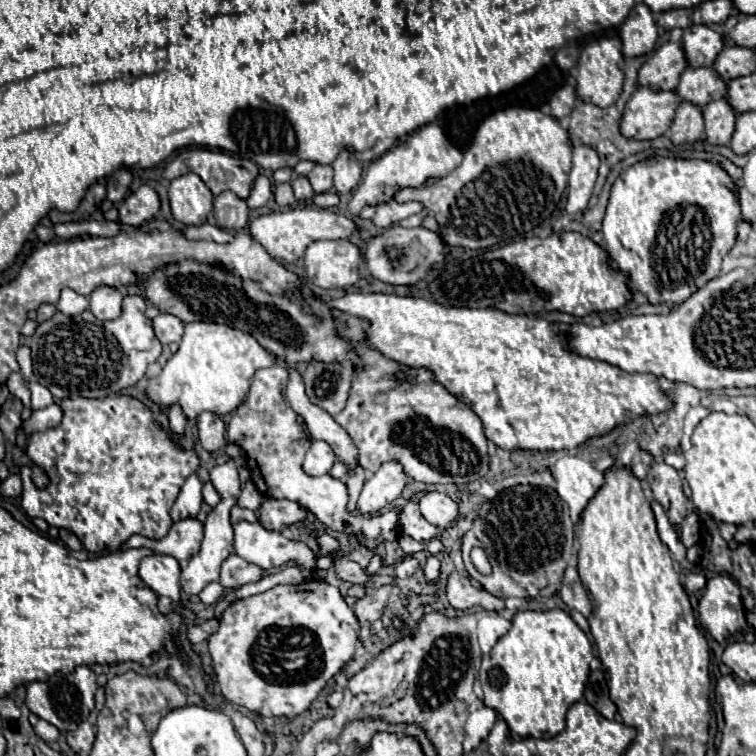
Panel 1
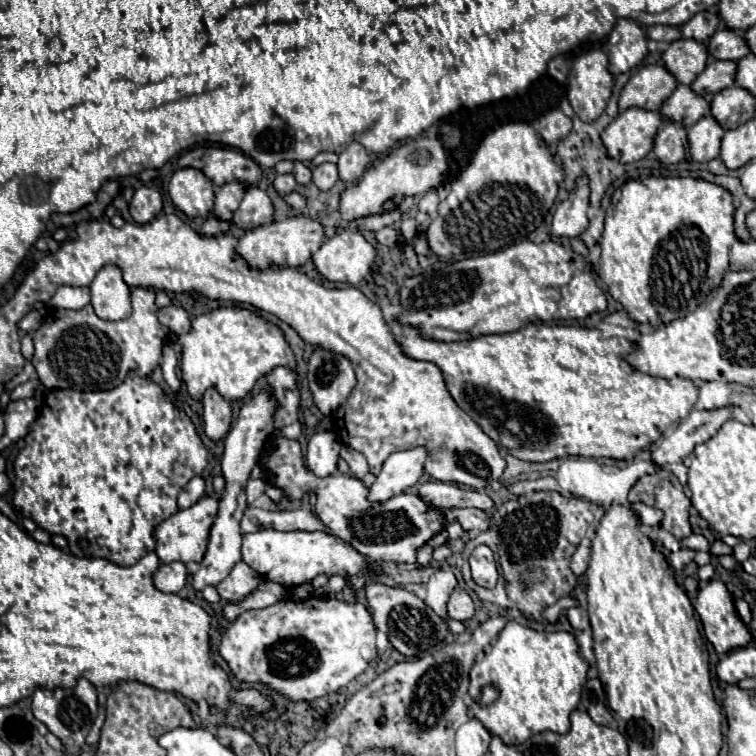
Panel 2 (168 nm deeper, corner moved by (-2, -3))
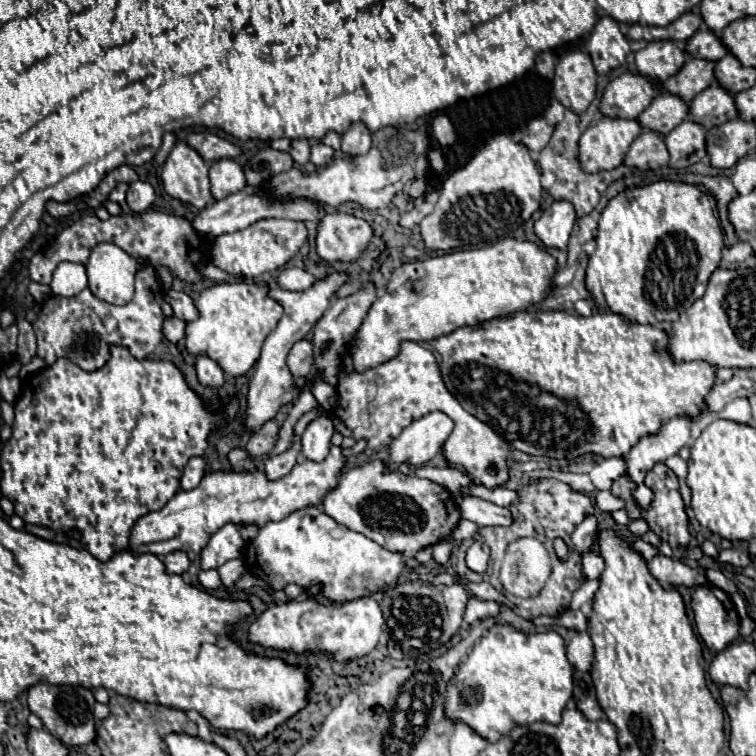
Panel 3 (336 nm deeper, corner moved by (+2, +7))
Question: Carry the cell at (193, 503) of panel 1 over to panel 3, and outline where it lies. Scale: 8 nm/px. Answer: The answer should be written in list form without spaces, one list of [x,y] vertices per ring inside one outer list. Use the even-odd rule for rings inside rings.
[[[200,456],[192,458],[192,460],[186,464],[184,474],[182,474],[182,480],[180,480],[182,490],[192,490],[192,488],[196,488],[196,486],[200,484],[200,480],[202,480],[202,476],[204,476],[204,470],[206,470],[204,466],[206,466],[206,464],[204,464],[204,458],[200,458]]]

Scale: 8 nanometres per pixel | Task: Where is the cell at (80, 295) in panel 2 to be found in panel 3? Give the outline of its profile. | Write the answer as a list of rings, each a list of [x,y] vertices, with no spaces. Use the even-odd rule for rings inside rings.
[[[60,262],[50,284],[52,292],[60,296],[76,296],[76,292],[84,290],[86,286],[88,278],[84,264],[72,264],[72,262]]]

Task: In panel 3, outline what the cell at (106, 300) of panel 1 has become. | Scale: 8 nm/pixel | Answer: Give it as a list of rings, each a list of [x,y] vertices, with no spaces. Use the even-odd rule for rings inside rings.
[[[96,244],[84,264],[88,286],[94,296],[110,304],[126,304],[134,294],[134,274],[140,268],[138,260],[126,254],[116,244]]]

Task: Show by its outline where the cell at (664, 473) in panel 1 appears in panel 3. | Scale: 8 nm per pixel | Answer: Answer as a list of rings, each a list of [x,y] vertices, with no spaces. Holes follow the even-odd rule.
[[[656,464],[654,468],[652,468],[652,472],[647,473],[644,483],[654,492],[654,504],[652,504],[652,508],[636,508],[636,504],[632,504],[634,484],[632,484],[632,480],[628,480],[628,476],[620,476],[620,478],[612,484],[610,492],[612,492],[616,498],[620,498],[620,500],[626,502],[626,504],[624,504],[624,510],[628,512],[630,519],[643,518],[646,520],[649,528],[653,532],[656,532],[662,540],[666,540],[666,542],[672,546],[674,557],[678,559],[685,558],[687,554],[686,549],[691,540],[691,534],[689,532],[689,521],[688,516],[686,516],[685,504],[682,498],[680,498],[679,483],[676,474],[674,474],[666,464]]]

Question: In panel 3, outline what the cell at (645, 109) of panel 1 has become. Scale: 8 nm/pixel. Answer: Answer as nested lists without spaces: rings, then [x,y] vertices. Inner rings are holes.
[[[602,118],[598,124],[588,126],[578,140],[580,168],[588,174],[618,168],[640,130],[636,120],[622,118]]]

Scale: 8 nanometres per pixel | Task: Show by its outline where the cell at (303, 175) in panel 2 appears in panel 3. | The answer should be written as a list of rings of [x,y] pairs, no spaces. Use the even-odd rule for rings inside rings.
[[[298,138],[298,140],[292,140],[292,146],[290,146],[290,154],[294,158],[294,162],[298,164],[306,164],[310,160],[310,142],[306,138]]]

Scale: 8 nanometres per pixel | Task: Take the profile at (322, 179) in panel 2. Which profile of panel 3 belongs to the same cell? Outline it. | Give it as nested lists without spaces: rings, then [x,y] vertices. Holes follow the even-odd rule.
[[[316,142],[316,144],[312,146],[312,162],[314,162],[316,166],[330,164],[332,158],[334,158],[334,150],[332,150],[330,146],[326,146],[326,144],[322,144],[322,142]]]

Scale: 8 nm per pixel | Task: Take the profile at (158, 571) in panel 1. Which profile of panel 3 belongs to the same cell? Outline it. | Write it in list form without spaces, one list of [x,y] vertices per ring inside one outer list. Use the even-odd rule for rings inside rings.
[[[172,552],[172,554],[164,556],[164,564],[166,564],[168,574],[182,574],[188,570],[190,560],[188,560],[186,552]]]

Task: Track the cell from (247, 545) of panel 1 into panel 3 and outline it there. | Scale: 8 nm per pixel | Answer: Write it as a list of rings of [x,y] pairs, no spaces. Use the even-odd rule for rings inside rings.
[[[302,508],[286,516],[278,522],[268,522],[260,528],[258,536],[248,544],[248,556],[244,556],[248,572],[262,578],[268,586],[268,592],[284,590],[288,584],[298,584],[302,588],[320,586],[320,594],[330,602],[350,602],[364,596],[372,596],[374,592],[386,592],[396,586],[404,560],[398,552],[390,552],[366,538],[360,532],[352,532],[346,526],[340,526],[330,516],[326,516],[320,508]]]

